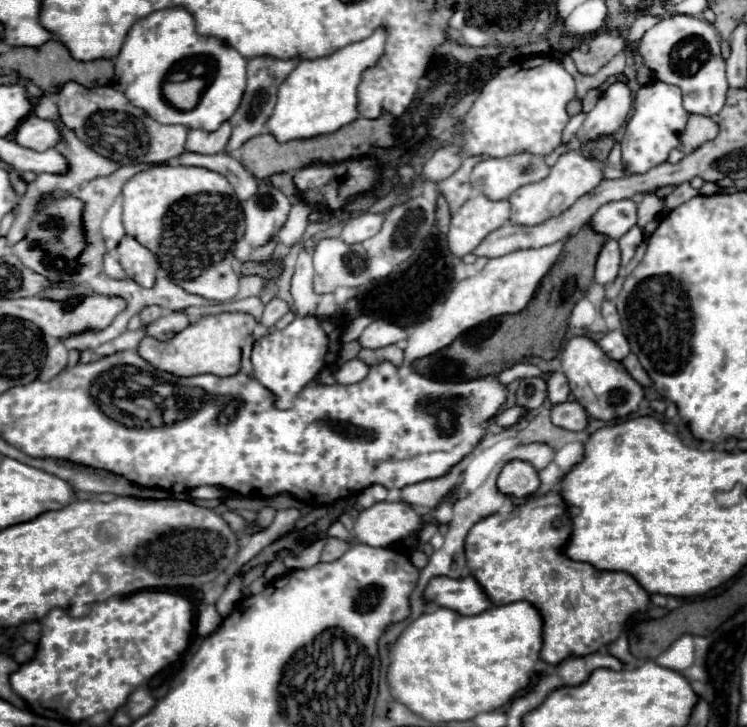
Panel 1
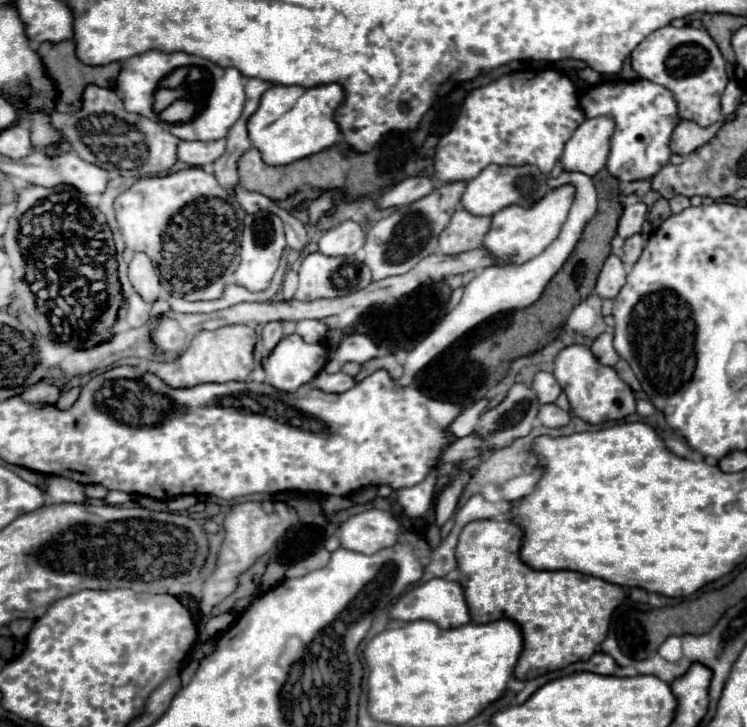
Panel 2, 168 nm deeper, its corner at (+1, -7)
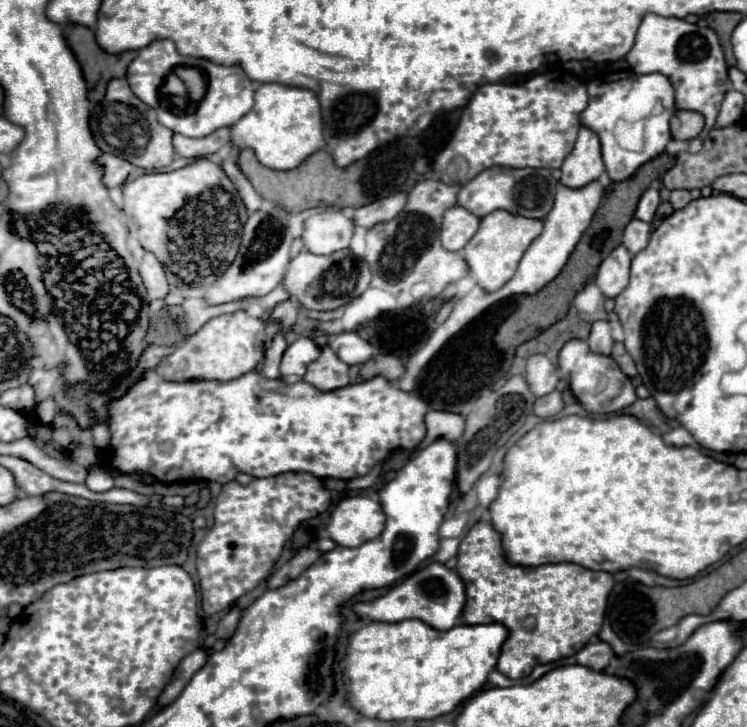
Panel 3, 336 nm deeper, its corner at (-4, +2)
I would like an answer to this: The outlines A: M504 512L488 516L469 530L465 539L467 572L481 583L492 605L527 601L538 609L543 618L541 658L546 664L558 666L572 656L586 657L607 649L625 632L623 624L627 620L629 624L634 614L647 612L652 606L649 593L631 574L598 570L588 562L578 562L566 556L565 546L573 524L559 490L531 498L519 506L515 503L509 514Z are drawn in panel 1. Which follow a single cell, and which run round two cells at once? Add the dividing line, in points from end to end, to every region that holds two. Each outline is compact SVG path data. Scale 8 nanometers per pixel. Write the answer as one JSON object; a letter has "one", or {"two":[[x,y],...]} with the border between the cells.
{"A":"one"}

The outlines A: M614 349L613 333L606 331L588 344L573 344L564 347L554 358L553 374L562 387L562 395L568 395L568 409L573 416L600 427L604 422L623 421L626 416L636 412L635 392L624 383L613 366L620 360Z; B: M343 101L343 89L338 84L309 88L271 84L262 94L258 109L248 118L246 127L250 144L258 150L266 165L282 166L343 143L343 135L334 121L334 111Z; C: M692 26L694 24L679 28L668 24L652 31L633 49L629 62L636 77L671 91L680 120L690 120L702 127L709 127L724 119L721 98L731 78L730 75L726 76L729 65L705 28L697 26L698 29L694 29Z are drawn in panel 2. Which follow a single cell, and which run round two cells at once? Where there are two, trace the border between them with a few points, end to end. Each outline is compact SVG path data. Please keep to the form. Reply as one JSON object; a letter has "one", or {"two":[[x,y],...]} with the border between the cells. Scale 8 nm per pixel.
{"A":{"two":[[589,345],[590,352],[600,363],[612,366]]},"B":"one","C":"one"}

